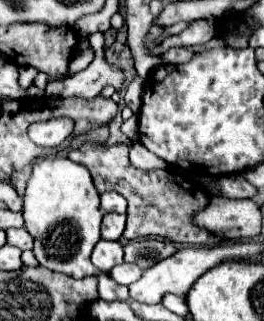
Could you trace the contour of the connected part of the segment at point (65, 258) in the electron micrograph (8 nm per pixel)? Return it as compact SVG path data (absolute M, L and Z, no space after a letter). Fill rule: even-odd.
M44 157L34 163L24 191L24 227L34 237L34 255L38 263L74 279L97 276L98 290L103 289L103 298L100 299L126 301L129 298L128 288L118 285L109 274L100 273L90 261L92 249L100 241L102 217L104 211L100 209L100 193L96 191L90 171L84 165L74 163L68 157ZM58 227L62 229L58 243L50 243L50 235Z

